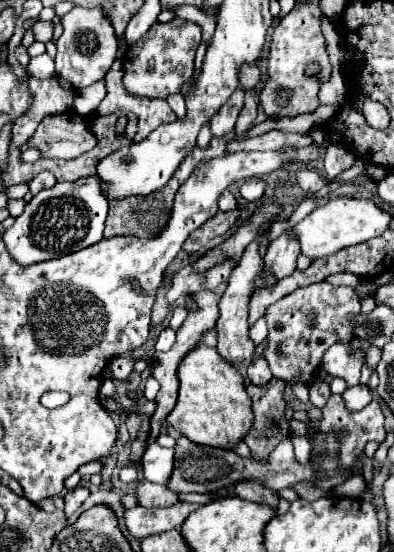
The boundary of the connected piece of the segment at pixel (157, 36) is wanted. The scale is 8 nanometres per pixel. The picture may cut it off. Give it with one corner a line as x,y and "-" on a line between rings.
176,17
170,23
154,23
146,35
128,47
124,53
124,89
132,97
160,97
182,89
194,75
194,55
200,43
200,25

